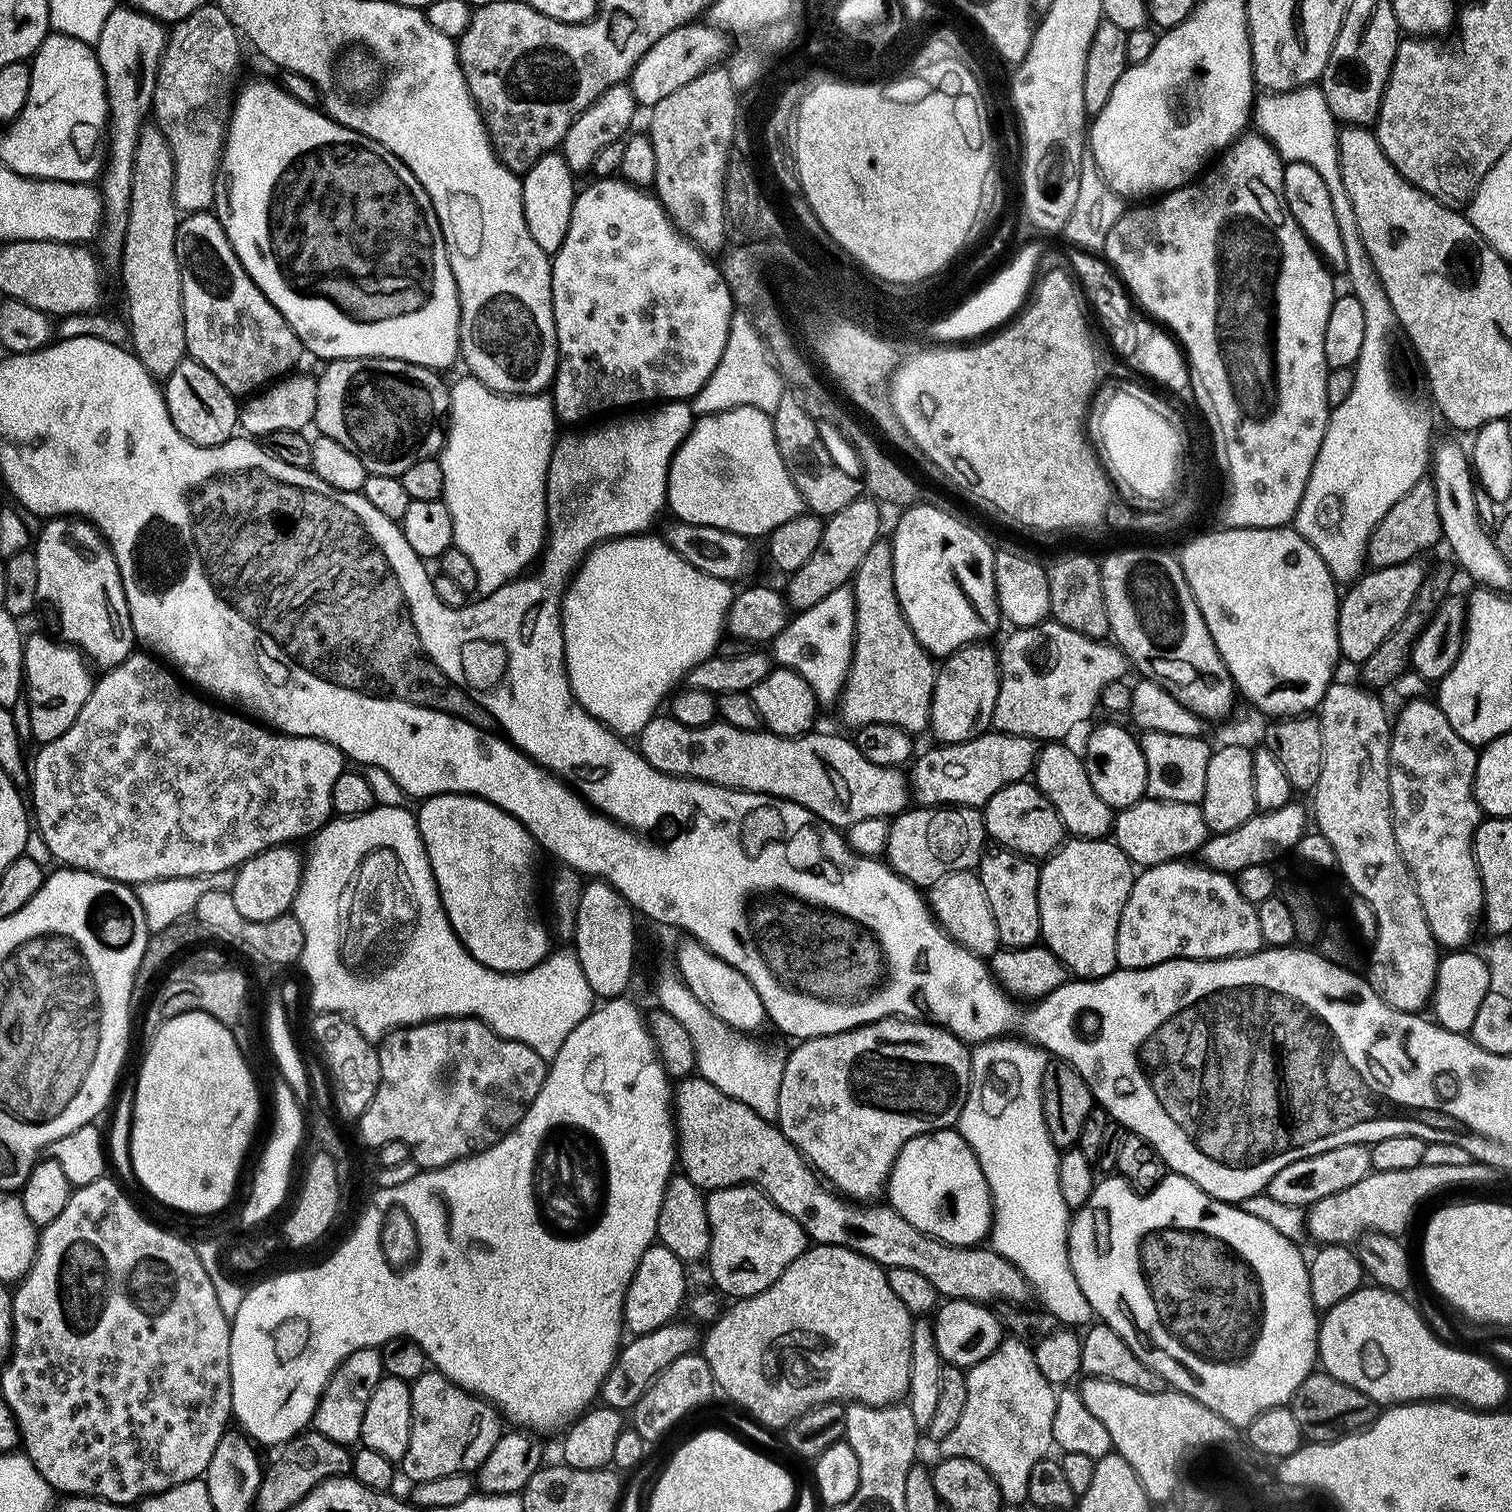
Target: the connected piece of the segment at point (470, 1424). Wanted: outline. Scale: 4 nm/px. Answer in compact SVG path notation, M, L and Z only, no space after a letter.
M429 1370L410 1384L410 1442L402 1461L402 1476L411 1482L443 1478L446 1474L471 1473L494 1450L502 1435L502 1416L493 1405L473 1392L460 1388L441 1372Z

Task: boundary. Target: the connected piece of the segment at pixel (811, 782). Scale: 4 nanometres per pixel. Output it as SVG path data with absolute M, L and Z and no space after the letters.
M657 714L653 716L650 722L646 722L646 726L642 726L638 737L638 751L640 755L646 758L646 762L650 762L650 766L654 766L659 772L665 772L667 776L686 776L689 780L705 780L711 784L726 786L727 788L737 788L743 792L761 792L767 796L781 796L783 800L789 800L795 804L801 804L803 808L808 808L815 814L817 820L830 824L837 830L847 830L854 822L862 822L866 818L895 817L897 814L905 811L910 804L910 792L906 787L906 776L903 771L896 768L883 768L866 758L862 758L862 754L849 737L847 740L844 736L831 736L830 733L819 732L819 730L813 730L802 736L782 737L776 736L767 730L742 730L738 726L730 726L723 722L713 722L701 728L687 728L682 726L682 722L673 720L671 715L664 714L663 716L663 714Z

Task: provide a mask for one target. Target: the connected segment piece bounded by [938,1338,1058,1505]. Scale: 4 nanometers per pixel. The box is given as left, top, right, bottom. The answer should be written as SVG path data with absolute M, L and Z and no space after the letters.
M1023 1339L1001 1340L990 1358L982 1358L982 1362L967 1369L966 1407L962 1409L962 1418L958 1418L958 1426L954 1426L954 1430L950 1430L950 1434L946 1434L946 1438L939 1441L939 1455L961 1456L978 1462L978 1466L985 1468L994 1478L1001 1501L1005 1505L1023 1505L1028 1498L1030 1470L1034 1470L1034 1466L1038 1466L1038 1462L1045 1459L1051 1453L1048 1451L1053 1451L1054 1448L1052 1431L1057 1395L1057 1389L1049 1380L1042 1378L1038 1370L1035 1351Z

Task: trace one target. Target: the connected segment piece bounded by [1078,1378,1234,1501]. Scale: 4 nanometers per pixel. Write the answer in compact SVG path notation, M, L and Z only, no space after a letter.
M1084 1378L1079 1381L1078 1391L1090 1414L1106 1426L1115 1452L1126 1458L1138 1474L1142 1486L1148 1491L1149 1501L1164 1497L1170 1490L1173 1485L1172 1461L1186 1444L1215 1439L1228 1442L1234 1435L1232 1425L1214 1414L1214 1410L1175 1390L1146 1394L1142 1390L1130 1390L1130 1386L1118 1382Z

